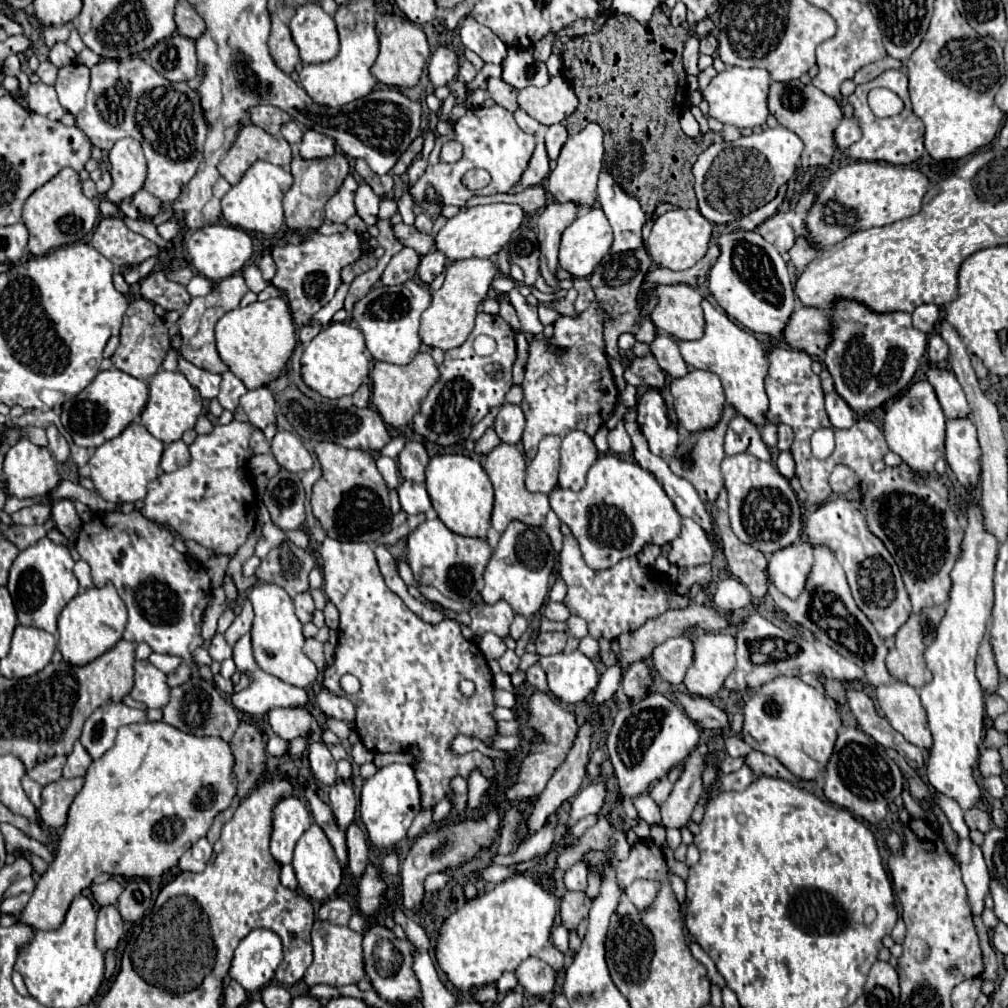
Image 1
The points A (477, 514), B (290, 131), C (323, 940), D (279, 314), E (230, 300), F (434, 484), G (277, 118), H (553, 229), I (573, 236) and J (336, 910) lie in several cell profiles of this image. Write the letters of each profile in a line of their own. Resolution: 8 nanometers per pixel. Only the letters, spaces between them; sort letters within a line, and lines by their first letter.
A F
B
C
D
E
G
H
I
J

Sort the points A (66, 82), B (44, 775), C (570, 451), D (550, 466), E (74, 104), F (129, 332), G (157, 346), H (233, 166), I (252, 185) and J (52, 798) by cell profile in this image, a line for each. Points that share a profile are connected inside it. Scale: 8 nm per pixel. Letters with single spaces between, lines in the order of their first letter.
A E
B
C
D
F G
H
I
J

